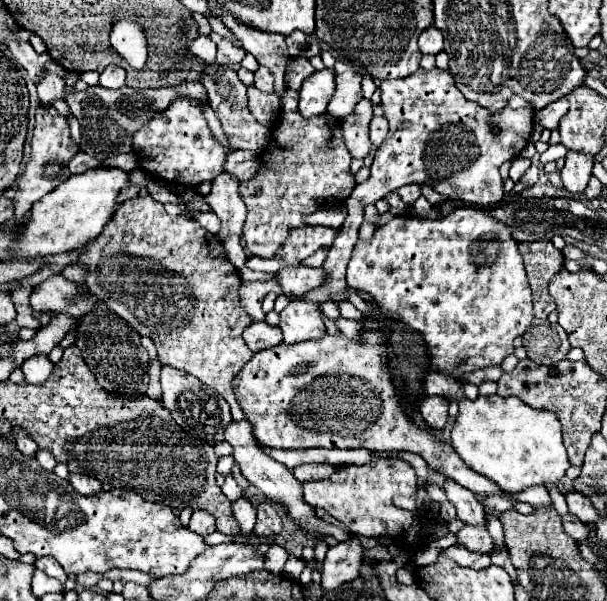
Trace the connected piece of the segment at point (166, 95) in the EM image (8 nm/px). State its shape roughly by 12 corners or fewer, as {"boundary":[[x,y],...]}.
{"boundary":[[201,82],[177,88],[67,90],[81,150],[131,152],[133,134],[177,98],[207,106]]}

